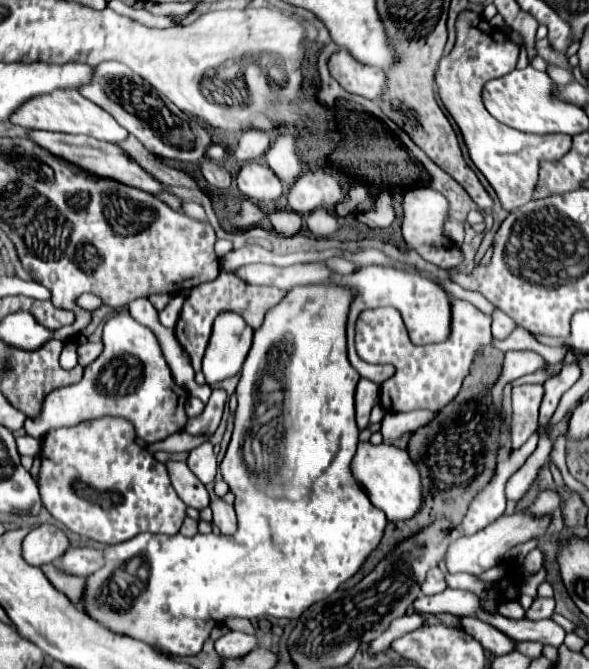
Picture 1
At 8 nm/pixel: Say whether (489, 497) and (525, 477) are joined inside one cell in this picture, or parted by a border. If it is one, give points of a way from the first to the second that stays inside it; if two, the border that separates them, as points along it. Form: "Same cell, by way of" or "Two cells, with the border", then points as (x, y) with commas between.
Two cells, with the border (506, 500), (505, 489), (507, 481), (533, 454), (540, 438)

